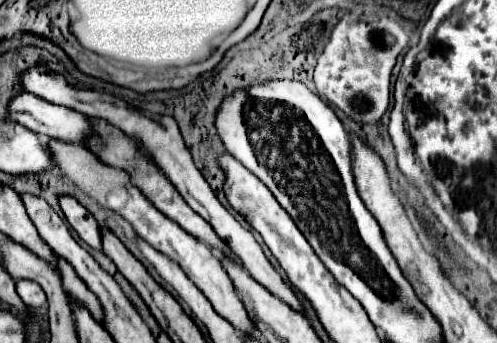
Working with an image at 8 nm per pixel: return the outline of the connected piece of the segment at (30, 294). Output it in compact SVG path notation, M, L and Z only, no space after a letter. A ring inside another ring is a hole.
M17 280L17 294L21 296L21 300L23 300L27 306L41 308L41 306L47 304L45 292L43 292L43 288L41 288L37 282L31 282L31 280Z

